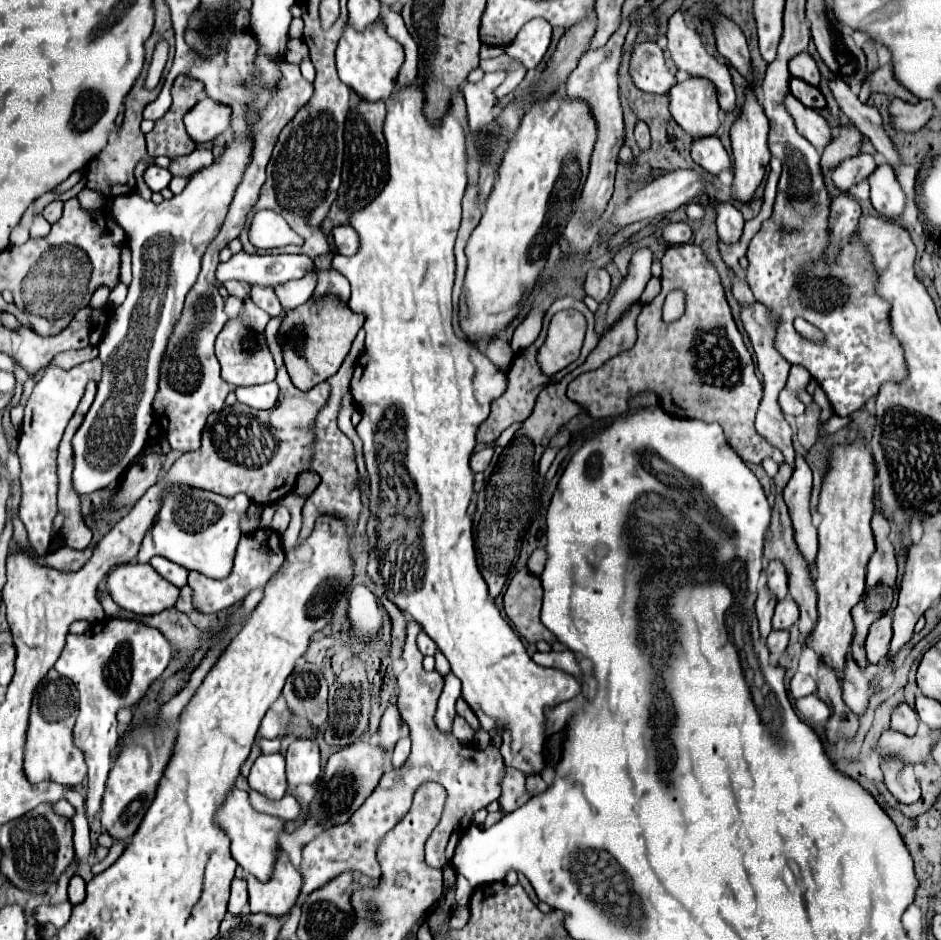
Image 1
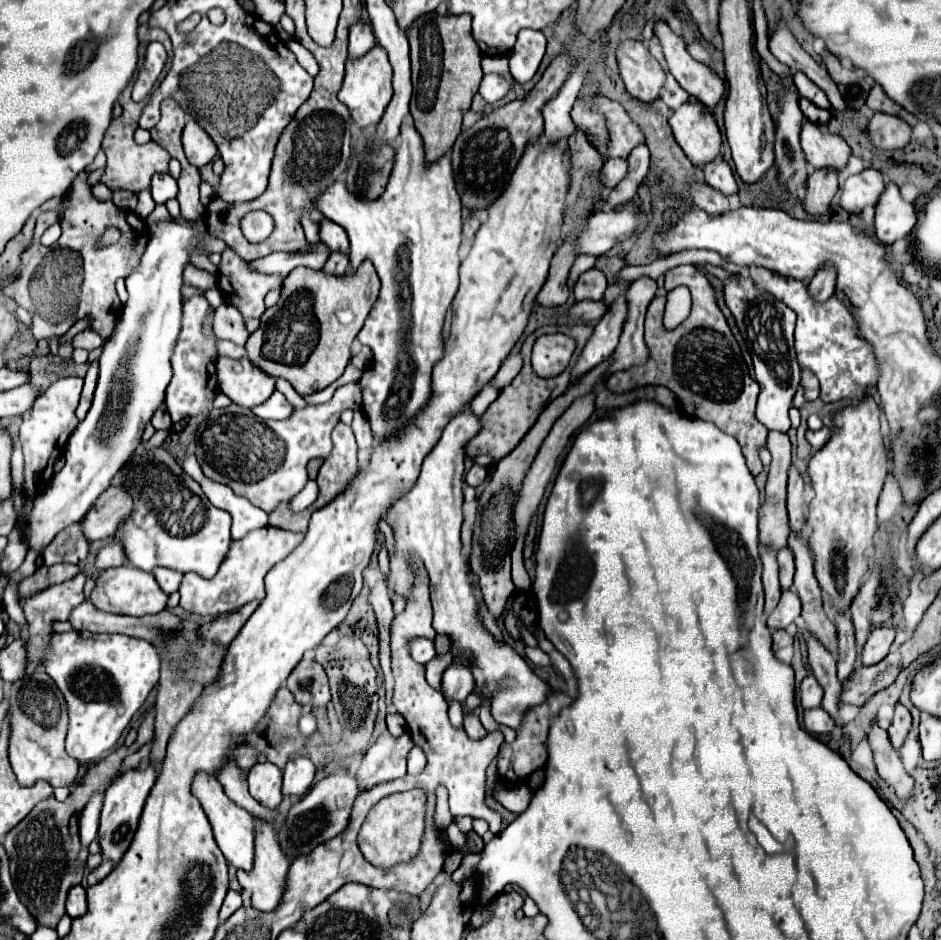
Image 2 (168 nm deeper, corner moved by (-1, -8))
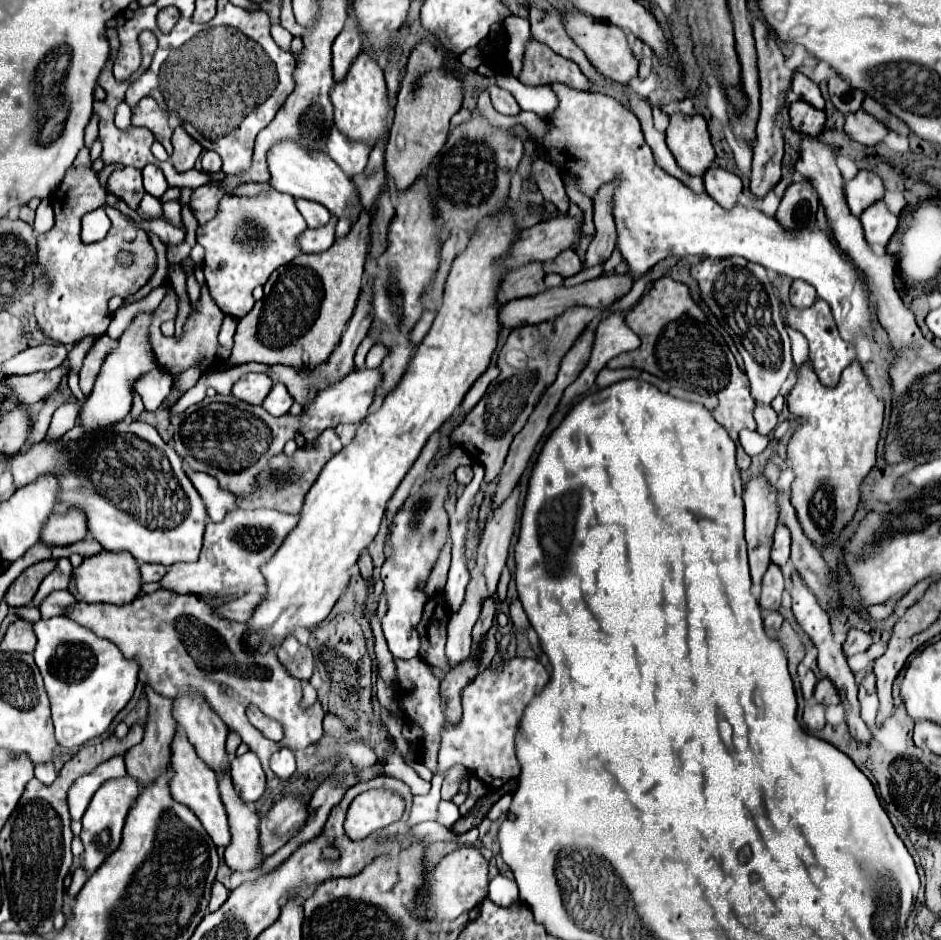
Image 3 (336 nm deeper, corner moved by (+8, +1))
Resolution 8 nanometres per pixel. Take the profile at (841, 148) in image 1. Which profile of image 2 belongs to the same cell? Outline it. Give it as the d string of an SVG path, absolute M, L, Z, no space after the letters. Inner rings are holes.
M815 169L807 179L807 195L805 209L813 215L821 215L829 209L829 203L839 187L839 171L837 169Z

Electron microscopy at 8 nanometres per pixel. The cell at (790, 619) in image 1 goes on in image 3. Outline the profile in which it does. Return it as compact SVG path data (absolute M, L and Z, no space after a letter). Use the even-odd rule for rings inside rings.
M770 564L764 578L762 578L762 596L760 596L760 606L768 610L778 610L780 600L782 600L782 590L784 590L784 578L782 572L776 564Z

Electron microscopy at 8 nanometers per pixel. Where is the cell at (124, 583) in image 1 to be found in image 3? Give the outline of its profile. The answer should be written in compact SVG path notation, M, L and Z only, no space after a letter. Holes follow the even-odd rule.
M98 552L82 560L78 568L72 570L72 580L68 590L80 602L108 602L124 604L136 594L140 594L140 570L132 554L128 552Z

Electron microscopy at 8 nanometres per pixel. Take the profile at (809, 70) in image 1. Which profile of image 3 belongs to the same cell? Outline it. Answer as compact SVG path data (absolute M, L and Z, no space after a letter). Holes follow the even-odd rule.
M794 72L792 92L794 92L800 100L812 104L814 108L824 110L824 98L822 98L822 94L820 94L820 88L818 88L810 78L806 78L802 72Z

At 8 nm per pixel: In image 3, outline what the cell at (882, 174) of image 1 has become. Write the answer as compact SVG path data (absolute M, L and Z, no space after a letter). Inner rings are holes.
M884 200L876 202L876 206L868 208L862 216L860 216L862 228L864 228L864 238L868 240L868 244L880 244L886 246L892 238L892 234L896 232L898 226L898 216L894 216Z

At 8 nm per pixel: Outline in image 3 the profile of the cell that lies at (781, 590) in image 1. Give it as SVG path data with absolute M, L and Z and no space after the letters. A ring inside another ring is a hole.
M778 524L772 546L772 562L784 566L788 560L790 560L790 530L784 524Z

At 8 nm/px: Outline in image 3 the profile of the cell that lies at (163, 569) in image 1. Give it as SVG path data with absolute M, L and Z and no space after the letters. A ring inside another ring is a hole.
M142 564L140 566L142 582L158 582L164 574L166 574L166 568L162 564Z

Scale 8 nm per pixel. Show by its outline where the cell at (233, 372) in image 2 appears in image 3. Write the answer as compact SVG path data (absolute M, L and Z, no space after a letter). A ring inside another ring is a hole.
M248 374L234 384L232 394L248 404L262 404L272 386L274 382L266 374Z

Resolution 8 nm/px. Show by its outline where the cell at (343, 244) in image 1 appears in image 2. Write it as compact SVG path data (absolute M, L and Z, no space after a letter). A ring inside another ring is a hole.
M325 219L321 221L321 241L331 249L331 251L339 251L339 253L347 253L349 251L349 239L345 235L345 229L339 227L337 223Z

